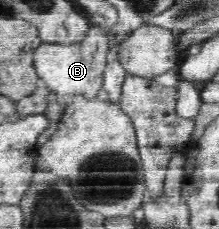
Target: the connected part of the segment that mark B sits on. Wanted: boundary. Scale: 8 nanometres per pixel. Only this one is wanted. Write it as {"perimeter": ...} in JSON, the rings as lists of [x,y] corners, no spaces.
{"perimeter":[[[94,26],[87,37],[73,45],[42,42],[35,50],[35,69],[43,84],[48,85],[56,94],[56,100],[66,108],[76,95],[94,98],[103,88],[107,66],[108,37],[105,27]]]}

